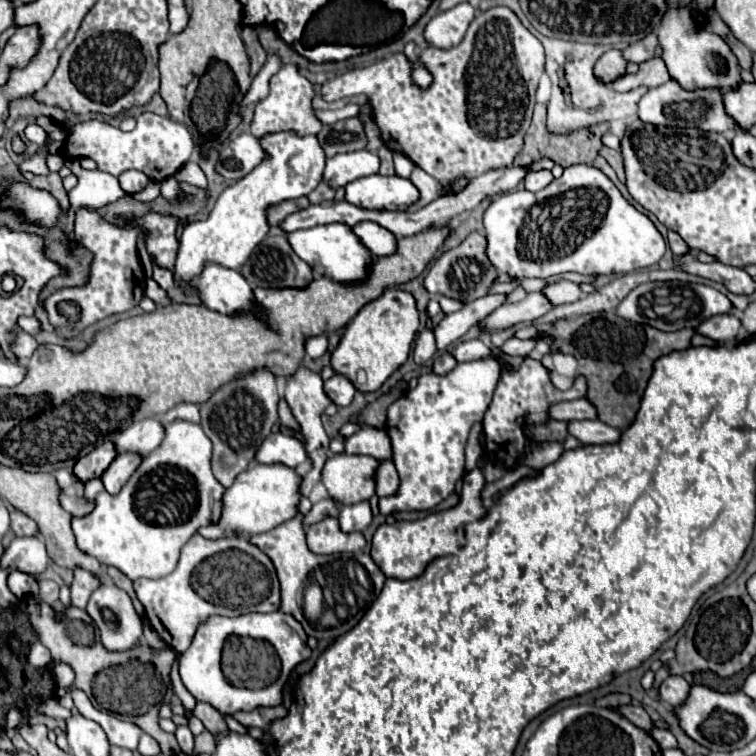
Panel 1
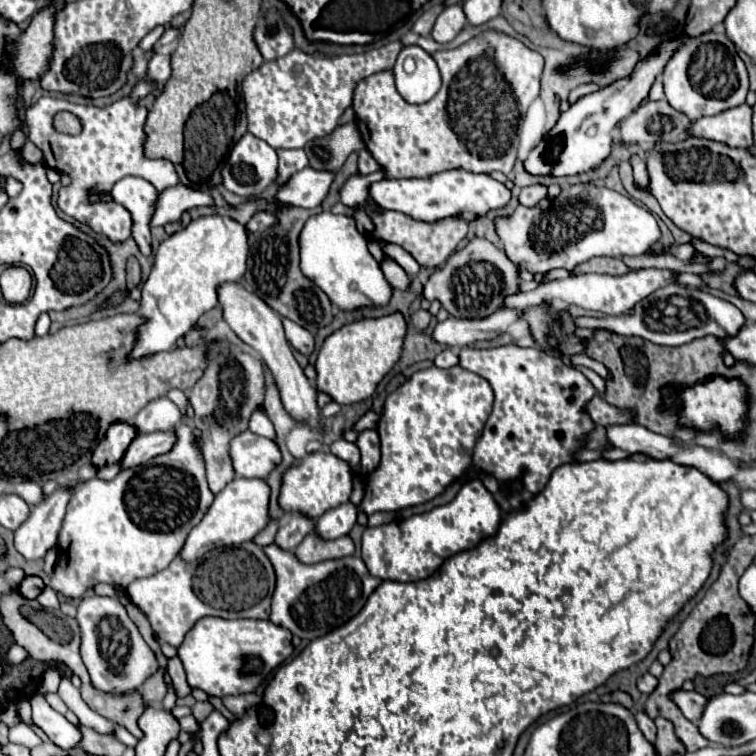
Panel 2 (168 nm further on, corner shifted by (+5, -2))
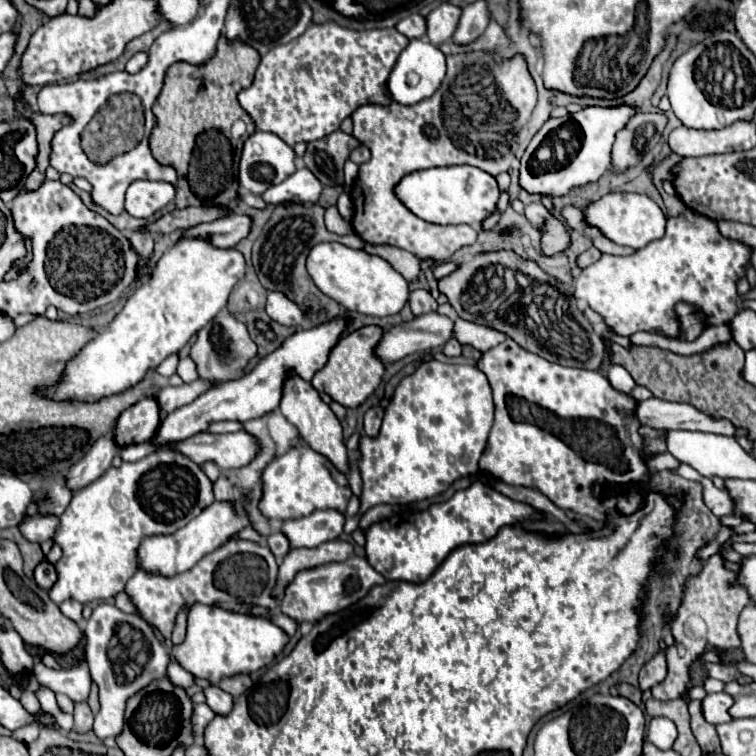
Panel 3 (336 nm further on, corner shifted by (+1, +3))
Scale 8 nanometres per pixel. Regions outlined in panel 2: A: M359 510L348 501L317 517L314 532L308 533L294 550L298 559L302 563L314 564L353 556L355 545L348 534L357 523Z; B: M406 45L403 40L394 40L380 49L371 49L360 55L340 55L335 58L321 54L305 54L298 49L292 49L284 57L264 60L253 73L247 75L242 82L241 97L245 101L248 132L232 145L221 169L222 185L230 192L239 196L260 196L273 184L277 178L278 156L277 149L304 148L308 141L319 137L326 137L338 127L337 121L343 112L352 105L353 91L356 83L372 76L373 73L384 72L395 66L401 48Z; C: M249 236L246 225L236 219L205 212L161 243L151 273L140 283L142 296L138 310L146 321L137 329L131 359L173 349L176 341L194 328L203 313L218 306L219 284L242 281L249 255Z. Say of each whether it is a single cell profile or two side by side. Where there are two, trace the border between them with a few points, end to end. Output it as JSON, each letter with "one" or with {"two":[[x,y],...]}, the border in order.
{"A":{"two":[[314,532],[323,539],[347,535]]},"B":{"two":[[247,132],[262,138],[276,149]]},"C":"one"}

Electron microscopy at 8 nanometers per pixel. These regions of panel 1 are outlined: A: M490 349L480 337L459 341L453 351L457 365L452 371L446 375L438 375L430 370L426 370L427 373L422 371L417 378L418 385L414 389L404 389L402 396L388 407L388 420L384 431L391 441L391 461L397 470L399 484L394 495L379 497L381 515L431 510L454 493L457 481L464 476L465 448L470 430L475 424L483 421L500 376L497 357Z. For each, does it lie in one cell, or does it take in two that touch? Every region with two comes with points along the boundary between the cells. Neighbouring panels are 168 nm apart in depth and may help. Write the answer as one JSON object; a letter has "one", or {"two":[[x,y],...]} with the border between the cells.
{"A":{"two":[[495,356],[473,361],[457,362]]}}

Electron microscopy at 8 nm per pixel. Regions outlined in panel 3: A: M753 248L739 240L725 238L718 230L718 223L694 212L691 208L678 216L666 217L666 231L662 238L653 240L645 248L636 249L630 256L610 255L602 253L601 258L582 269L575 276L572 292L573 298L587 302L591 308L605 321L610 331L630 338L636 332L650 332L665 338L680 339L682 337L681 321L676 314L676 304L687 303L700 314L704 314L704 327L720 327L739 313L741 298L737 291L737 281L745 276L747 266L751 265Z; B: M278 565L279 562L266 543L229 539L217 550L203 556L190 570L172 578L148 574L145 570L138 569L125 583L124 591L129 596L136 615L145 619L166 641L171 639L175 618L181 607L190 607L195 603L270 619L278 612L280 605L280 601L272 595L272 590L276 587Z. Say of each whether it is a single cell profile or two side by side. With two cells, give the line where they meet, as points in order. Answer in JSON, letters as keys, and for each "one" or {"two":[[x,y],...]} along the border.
{"A":"one","B":"one"}

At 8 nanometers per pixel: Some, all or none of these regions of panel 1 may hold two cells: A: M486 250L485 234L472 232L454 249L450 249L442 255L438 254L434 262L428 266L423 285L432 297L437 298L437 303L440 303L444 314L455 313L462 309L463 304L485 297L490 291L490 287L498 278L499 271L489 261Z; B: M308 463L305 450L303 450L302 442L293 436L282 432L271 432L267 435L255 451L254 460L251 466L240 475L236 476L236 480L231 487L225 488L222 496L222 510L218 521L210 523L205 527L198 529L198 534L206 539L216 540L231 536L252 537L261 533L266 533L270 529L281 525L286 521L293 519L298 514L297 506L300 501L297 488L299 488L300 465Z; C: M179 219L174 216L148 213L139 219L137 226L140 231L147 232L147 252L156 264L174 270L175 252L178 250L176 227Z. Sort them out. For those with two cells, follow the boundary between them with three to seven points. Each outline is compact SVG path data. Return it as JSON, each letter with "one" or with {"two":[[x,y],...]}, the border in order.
{"A":{"two":[[436,297],[442,294],[463,303]]},"B":{"two":[[253,462],[262,464],[278,462],[297,470]]},"C":"one"}

